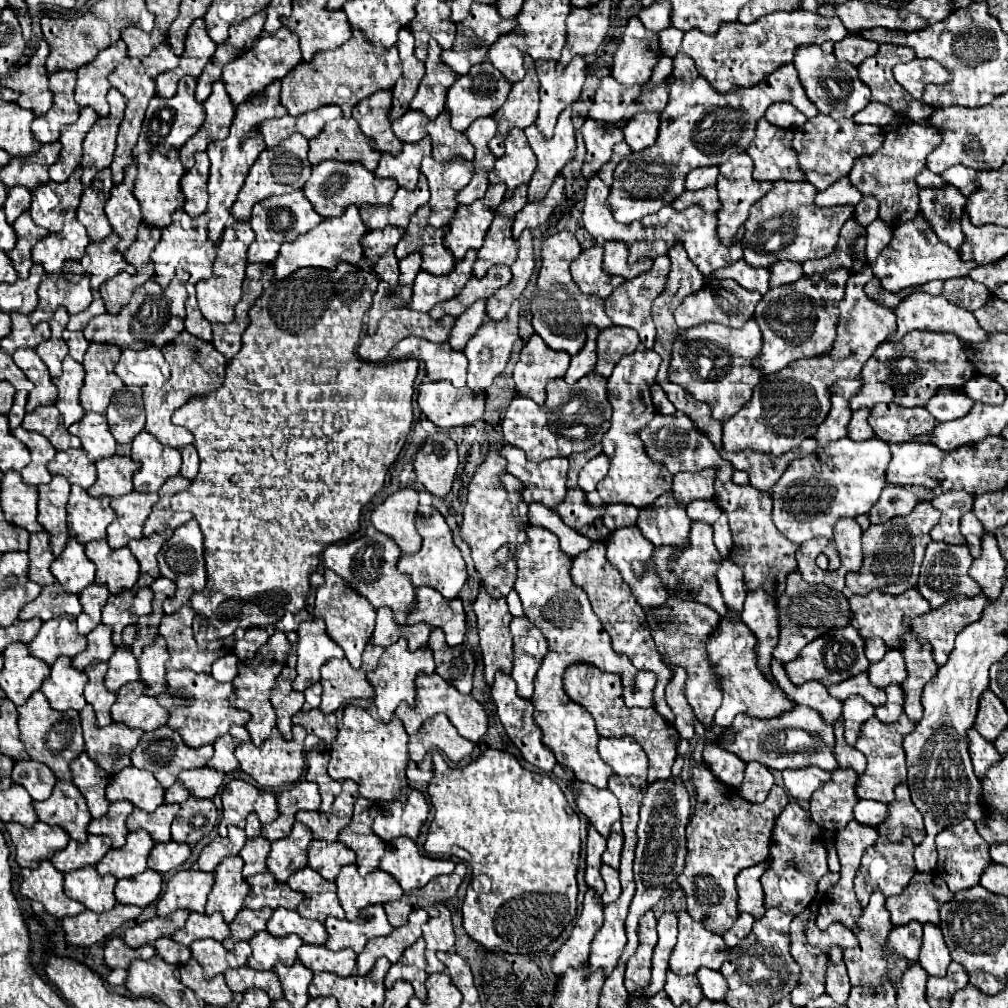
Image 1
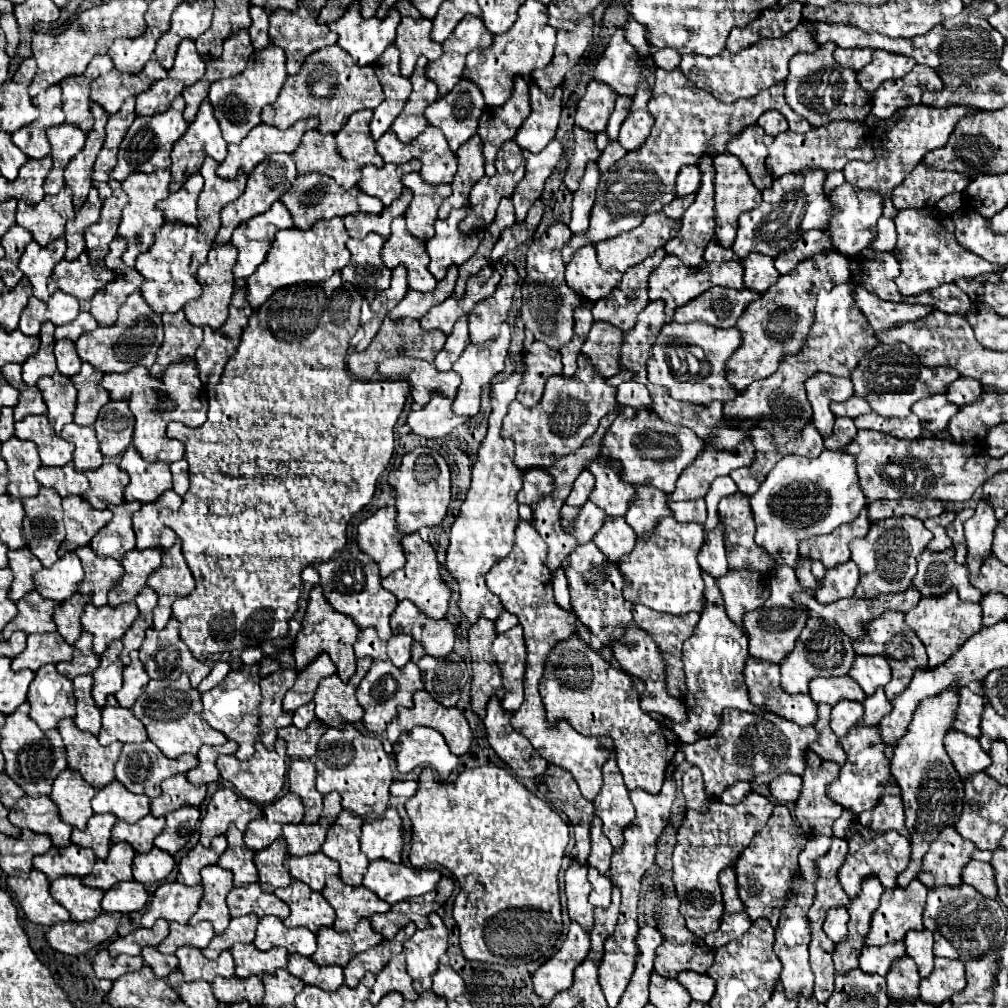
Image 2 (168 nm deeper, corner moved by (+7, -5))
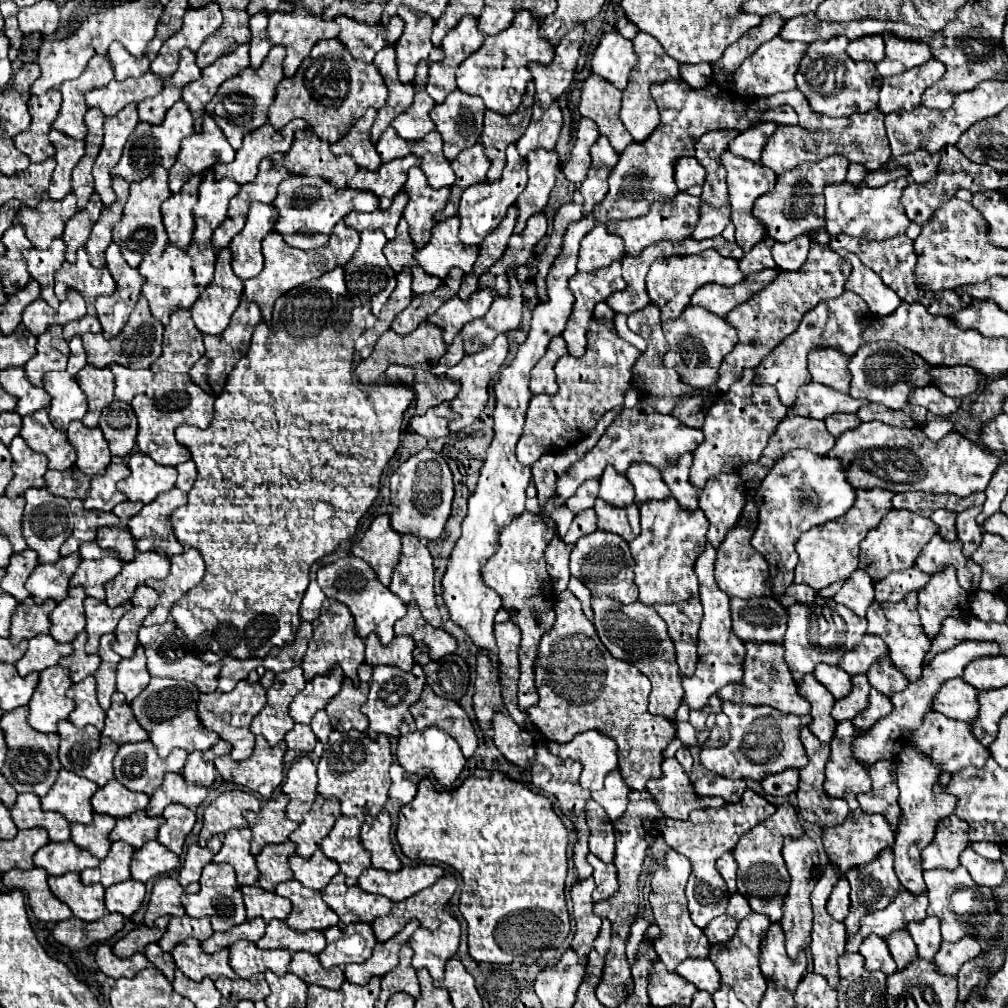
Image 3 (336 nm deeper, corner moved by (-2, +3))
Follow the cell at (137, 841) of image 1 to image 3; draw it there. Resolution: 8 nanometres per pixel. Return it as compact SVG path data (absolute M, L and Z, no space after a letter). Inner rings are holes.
M113 842L109 854L101 860L99 864L99 874L101 874L101 884L103 886L111 886L123 880L131 878L131 856L133 856L135 848L131 848L129 844L123 842Z

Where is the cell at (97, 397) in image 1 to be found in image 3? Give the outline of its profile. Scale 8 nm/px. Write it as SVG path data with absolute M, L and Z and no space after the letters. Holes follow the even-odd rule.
M87 364L75 378L89 402L89 410L83 418L83 424L93 428L99 422L101 410L113 402L113 374L109 368L95 368Z

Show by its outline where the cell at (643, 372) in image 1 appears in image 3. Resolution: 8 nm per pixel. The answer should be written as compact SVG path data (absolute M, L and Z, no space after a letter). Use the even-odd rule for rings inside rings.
M607 466L605 472L603 472L603 476L601 476L599 498L605 500L607 504L623 508L623 506L627 506L627 504L633 502L635 492L631 488L631 482L623 474L619 474L619 472L615 472L615 468Z

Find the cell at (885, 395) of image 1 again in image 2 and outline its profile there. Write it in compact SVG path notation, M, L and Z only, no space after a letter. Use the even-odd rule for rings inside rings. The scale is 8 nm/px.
M852 396L852 398L846 400L846 402L834 402L834 404L830 404L830 410L834 412L834 416L856 418L856 416L868 414L868 412L870 412L870 406L866 404L866 400L862 400L862 398L858 398L858 396Z

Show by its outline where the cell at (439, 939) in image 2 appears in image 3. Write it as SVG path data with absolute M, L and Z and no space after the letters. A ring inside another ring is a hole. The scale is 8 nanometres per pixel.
M441 910L437 918L439 928L427 930L419 926L409 940L409 946L413 948L413 968L427 968L433 980L443 980L445 962L453 958L459 948L459 922L445 910Z

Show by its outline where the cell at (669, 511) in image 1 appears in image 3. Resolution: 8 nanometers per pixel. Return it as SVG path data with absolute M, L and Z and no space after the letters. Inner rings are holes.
M633 464L625 476L629 478L629 482L635 488L635 504L637 506L641 506L643 502L647 502L651 498L671 496L667 484L661 478L661 472L647 464Z

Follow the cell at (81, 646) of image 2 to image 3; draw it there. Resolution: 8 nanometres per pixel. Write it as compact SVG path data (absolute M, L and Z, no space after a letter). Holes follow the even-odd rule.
M81 632L77 636L77 640L73 642L73 654L65 656L63 660L59 660L59 664L63 668L69 668L71 672L71 680L73 682L81 682L87 676L91 676L97 668L99 668L99 656L97 654L85 654L85 642L87 642L87 634Z

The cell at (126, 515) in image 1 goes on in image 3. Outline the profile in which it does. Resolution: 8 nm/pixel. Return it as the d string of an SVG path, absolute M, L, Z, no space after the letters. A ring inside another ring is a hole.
M121 522L117 526L103 526L99 528L96 536L97 544L113 548L119 552L123 562L129 562L135 558L135 538L131 536L131 530L127 528L127 522Z

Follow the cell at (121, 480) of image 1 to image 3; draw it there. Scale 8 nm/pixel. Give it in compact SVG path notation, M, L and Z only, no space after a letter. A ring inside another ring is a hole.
M109 464L103 474L91 478L91 490L89 496L85 498L85 508L87 510L103 510L109 512L113 510L119 502L127 500L121 496L117 490L117 482L129 476L129 468L125 464Z

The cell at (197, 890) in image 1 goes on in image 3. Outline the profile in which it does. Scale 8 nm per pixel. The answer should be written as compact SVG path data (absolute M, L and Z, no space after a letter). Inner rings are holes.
M161 876L153 886L149 906L145 912L145 924L151 926L151 924L155 924L157 918L167 916L167 914L185 916L185 908L181 904L183 894L187 894L187 888L183 888L177 878Z

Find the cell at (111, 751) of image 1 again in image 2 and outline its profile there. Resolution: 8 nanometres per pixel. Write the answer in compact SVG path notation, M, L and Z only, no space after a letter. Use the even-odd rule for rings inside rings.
M66 718L58 724L58 732L66 744L68 768L78 772L92 788L100 790L114 780L114 764L120 756L122 744L100 746L90 732L74 728L74 720Z

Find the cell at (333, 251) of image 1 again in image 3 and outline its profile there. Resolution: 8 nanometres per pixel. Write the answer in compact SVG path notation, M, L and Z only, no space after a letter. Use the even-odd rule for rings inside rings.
M343 220L333 228L333 234L329 238L329 242L319 248L319 250L299 250L299 248L293 248L289 246L281 234L277 232L271 232L265 240L263 240L263 256L265 256L265 266L261 270L259 276L251 278L251 280L245 280L245 298L247 300L253 300L259 304L261 308L261 314L263 314L263 320L269 324L271 322L271 312L273 312L273 304L275 300L285 294L287 290L303 284L303 282L309 282L313 278L319 278L323 276L325 272L337 268L337 266L345 266L353 252L357 250L359 246L359 232L355 232L353 228L349 228Z

